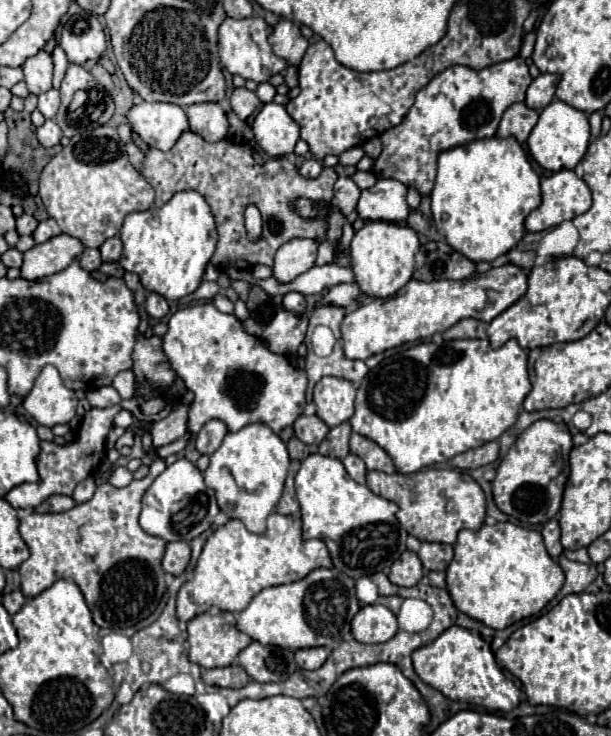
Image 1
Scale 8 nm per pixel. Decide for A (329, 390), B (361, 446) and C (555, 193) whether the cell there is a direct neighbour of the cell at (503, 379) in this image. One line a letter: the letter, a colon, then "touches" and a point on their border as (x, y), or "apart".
A: touches (354, 403)
B: touches (380, 446)
C: apart

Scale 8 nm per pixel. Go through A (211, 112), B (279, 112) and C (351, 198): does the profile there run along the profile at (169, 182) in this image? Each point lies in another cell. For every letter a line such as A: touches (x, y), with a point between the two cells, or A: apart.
A: touches (203, 137)
B: touches (277, 157)
C: touches (333, 190)

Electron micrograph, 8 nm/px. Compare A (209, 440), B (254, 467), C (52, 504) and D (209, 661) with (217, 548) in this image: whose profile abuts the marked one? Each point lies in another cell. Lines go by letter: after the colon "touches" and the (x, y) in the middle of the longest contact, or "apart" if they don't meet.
A: apart
B: touches (252, 531)
C: apart
D: touches (199, 613)

